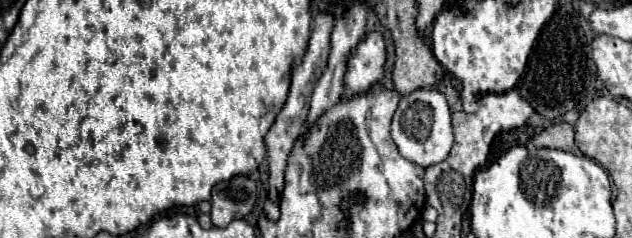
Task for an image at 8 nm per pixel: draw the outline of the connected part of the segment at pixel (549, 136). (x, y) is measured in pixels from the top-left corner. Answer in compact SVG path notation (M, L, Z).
M556 123L534 137L536 147L550 147L562 151L574 151L574 127L568 123Z

